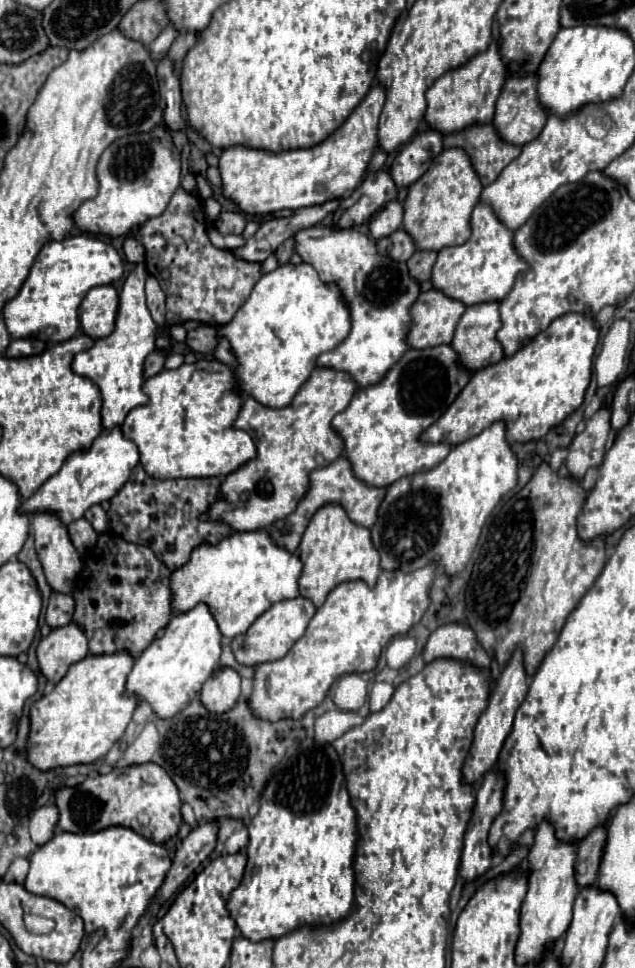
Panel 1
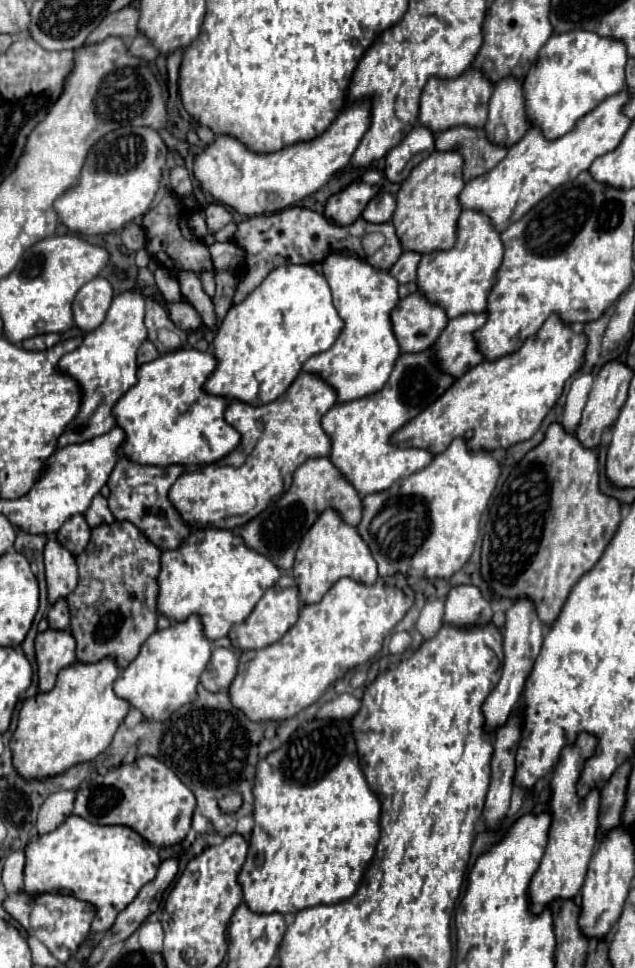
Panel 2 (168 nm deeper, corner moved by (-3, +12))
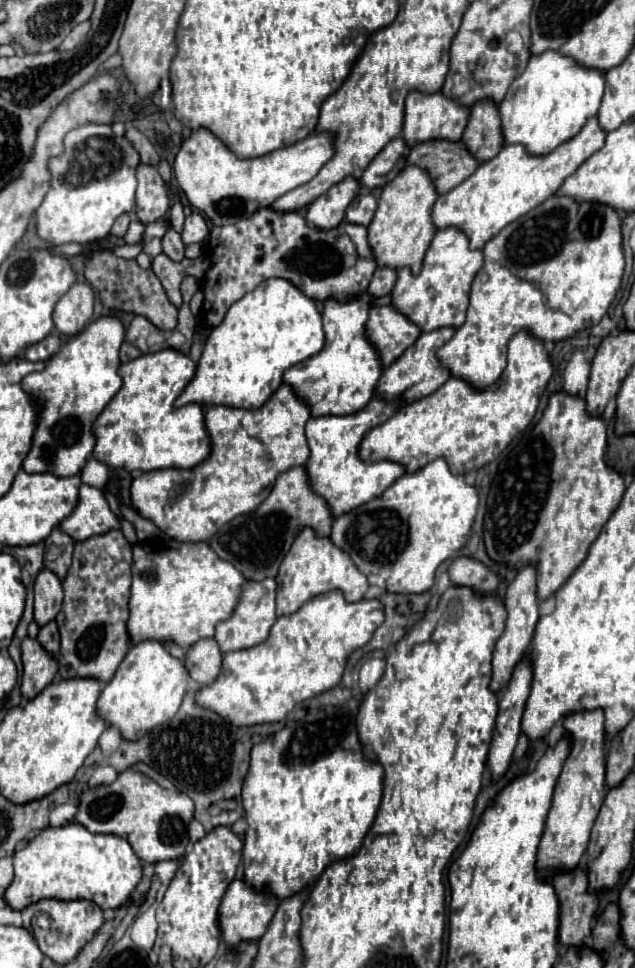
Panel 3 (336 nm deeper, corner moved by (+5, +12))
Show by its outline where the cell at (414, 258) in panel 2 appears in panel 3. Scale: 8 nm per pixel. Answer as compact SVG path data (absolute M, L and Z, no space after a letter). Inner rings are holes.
M388 267L376 269L374 277L370 281L370 287L368 287L368 295L372 295L372 297L388 295L394 287L394 281L396 281L396 271L394 269L388 269Z

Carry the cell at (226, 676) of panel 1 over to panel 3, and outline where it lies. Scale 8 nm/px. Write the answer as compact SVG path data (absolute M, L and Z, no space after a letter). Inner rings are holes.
M200 639L186 651L184 667L200 685L212 683L222 667L222 653L214 639ZM192 671L192 673L190 673Z

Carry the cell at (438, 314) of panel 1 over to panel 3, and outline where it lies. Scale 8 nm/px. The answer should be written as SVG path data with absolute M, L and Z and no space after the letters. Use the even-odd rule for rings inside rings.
M372 305L364 333L366 339L376 347L382 367L386 369L418 339L420 329L394 307Z

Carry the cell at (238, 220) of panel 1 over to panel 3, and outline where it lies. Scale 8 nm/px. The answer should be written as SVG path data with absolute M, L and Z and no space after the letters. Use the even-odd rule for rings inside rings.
M194 211L190 217L186 217L180 237L182 237L184 245L200 243L200 241L204 241L208 237L208 225L206 225L204 217L198 211Z

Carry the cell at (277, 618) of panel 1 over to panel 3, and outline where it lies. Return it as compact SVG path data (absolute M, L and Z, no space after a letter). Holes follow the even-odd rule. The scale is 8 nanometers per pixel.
M274 579L246 581L242 585L240 601L238 601L232 617L216 625L214 639L216 639L222 653L248 649L248 647L254 647L254 645L268 639L268 631L274 621L276 621L276 581Z

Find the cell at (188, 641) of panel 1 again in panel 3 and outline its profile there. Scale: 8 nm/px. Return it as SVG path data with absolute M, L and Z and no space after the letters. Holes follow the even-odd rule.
M158 641L136 643L126 653L112 681L104 685L96 703L96 713L110 727L116 727L126 741L138 741L150 729L162 725L164 721L172 719L172 715L176 715L182 697L186 693L186 681L188 671L184 663L172 657L162 643Z

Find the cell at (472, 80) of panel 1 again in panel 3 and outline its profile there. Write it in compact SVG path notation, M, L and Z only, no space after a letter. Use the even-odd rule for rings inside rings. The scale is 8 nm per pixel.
M410 91L406 97L406 107L404 107L404 127L402 127L402 137L408 143L408 147L424 141L434 141L434 139L446 139L446 141L460 141L462 131L468 121L468 107L456 103L454 99L444 97L440 91L426 95L420 91Z

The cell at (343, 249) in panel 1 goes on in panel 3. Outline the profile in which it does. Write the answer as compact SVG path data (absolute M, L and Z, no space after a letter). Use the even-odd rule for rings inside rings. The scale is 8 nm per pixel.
M368 293L350 303L338 303L332 299L326 301L322 315L326 337L324 349L318 355L284 371L282 381L290 385L296 397L300 397L300 401L310 407L312 417L352 415L374 397L374 387L382 375L382 367L376 349L364 335L364 323L368 319L370 303L372 297Z

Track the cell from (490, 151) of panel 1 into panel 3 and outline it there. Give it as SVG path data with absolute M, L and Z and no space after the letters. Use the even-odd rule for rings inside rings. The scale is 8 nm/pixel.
M426 141L410 149L406 165L424 169L434 181L436 193L444 195L470 177L480 163L472 157L462 141Z

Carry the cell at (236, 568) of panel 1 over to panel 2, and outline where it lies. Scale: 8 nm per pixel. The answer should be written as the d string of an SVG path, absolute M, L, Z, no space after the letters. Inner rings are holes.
M194 529L186 543L176 551L162 553L162 571L158 577L158 611L170 619L186 619L196 613L204 619L208 639L228 635L230 627L242 623L270 589L282 571L266 555L246 547L244 539L228 529Z

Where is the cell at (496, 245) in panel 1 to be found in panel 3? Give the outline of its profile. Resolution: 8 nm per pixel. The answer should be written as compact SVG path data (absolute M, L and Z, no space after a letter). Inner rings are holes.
M450 227L436 231L426 257L422 261L420 275L414 277L410 269L398 269L398 279L392 289L392 307L402 313L408 321L420 327L422 333L442 329L442 327L454 327L458 329L464 323L466 309L468 309L468 295L472 279L476 277L478 269L482 267L482 251L472 251L468 247L468 239L462 231Z

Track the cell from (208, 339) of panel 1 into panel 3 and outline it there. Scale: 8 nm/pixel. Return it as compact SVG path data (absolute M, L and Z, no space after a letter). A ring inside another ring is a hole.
M94 251L92 257L86 261L84 277L92 285L92 289L98 291L100 301L106 309L142 315L152 321L160 331L172 331L176 327L178 309L168 301L160 279L154 275L152 269L142 269L134 259L122 259L112 255L110 251Z

